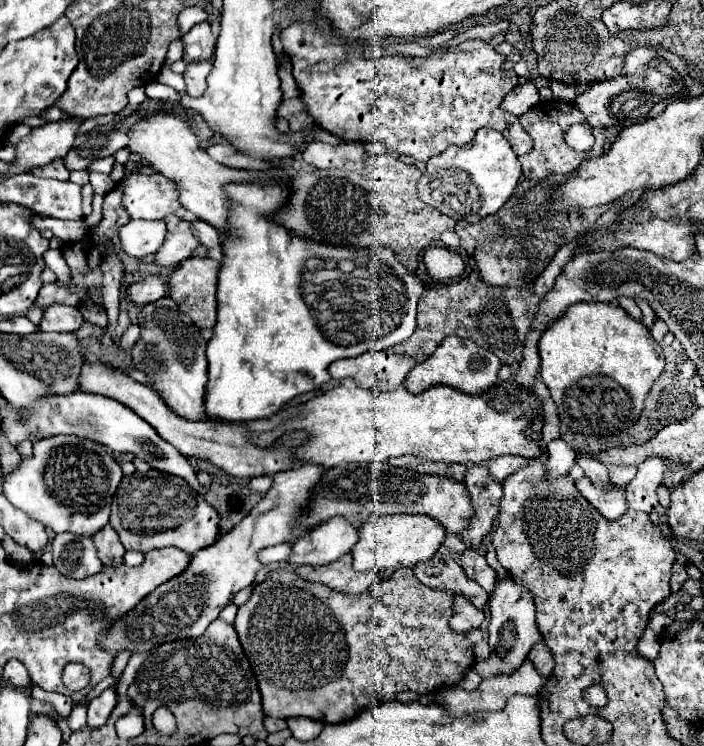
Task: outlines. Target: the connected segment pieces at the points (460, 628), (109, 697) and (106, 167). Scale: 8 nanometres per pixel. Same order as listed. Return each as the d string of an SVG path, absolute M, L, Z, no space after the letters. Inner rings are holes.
M458 596L454 598L454 616L450 618L450 626L454 632L466 634L472 628L480 628L484 622L484 610L476 608L468 598Z
M106 688L98 698L88 702L88 726L90 728L104 726L114 706L116 706L116 690Z
M108 156L108 158L94 160L94 162L88 166L88 170L90 170L90 172L106 172L106 174L110 174L112 164L114 164L114 158L112 158L112 156Z

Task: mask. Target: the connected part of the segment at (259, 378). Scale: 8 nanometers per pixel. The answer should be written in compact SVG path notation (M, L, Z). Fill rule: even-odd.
M228 184L224 188L230 196L232 214L228 218L230 234L224 236L224 264L218 274L218 322L214 326L214 336L208 342L206 358L208 358L208 384L204 394L204 410L208 416L224 422L250 422L268 414L276 414L282 406L286 406L292 398L318 390L322 384L332 380L328 366L340 358L360 356L368 350L388 350L404 340L408 340L416 328L416 304L424 292L424 284L416 274L410 274L392 254L388 248L368 248L368 250L354 250L354 248L336 248L328 244L312 244L306 242L282 226L276 226L272 220L266 220L266 212L272 214L288 200L288 188L284 184L276 186L254 186L254 184Z

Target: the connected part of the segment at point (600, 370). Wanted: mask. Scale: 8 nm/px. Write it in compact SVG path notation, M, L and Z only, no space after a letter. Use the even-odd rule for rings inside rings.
M612 302L572 304L556 322L548 324L548 328L542 332L538 340L538 350L542 360L540 374L550 390L552 400L558 404L560 422L570 430L582 434L606 436L634 424L644 408L646 394L664 370L664 356L658 354L660 346L652 338L650 330Z

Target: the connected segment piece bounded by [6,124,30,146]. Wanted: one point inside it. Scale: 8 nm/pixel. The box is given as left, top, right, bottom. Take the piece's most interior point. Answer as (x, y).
(18, 132)

